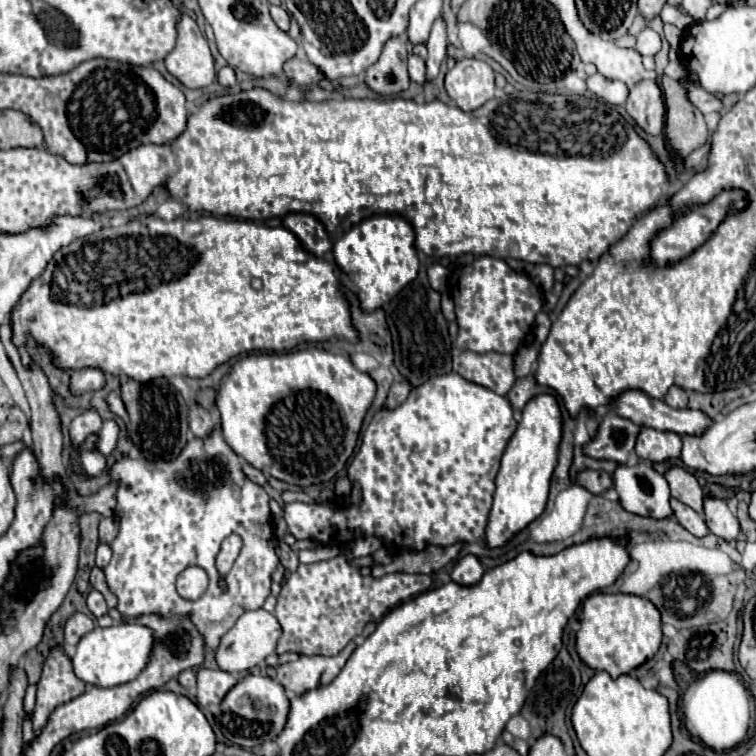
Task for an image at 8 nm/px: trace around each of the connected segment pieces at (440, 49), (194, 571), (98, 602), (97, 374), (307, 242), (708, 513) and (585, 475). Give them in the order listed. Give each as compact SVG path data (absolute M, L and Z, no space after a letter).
M438 17L438 21L434 23L426 47L428 47L428 57L426 57L426 83L428 83L438 75L440 63L446 59L448 41L446 41L446 23L442 17Z
M188 567L178 575L178 587L182 595L202 595L208 587L208 575L200 567Z
M90 589L90 593L86 595L86 605L88 605L88 609L90 609L96 617L108 613L108 607L106 607L106 601L104 601L104 595L102 595L100 591L96 591L96 589Z
M78 369L70 373L70 393L82 395L86 391L98 391L104 387L106 375L100 369Z
M290 213L284 217L284 227L290 227L290 231L302 239L306 251L314 251L314 255L324 255L332 247L322 223L314 215Z
M704 497L704 521L716 537L722 537L726 541L734 541L740 533L740 525L736 515L728 509L724 499L718 497Z
M586 469L578 473L578 483L588 489L594 495L604 493L608 487L612 487L612 477L606 471L594 471L594 469Z

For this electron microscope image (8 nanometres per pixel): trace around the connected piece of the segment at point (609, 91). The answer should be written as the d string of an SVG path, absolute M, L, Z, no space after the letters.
M600 73L590 75L586 79L586 87L588 87L588 91L592 91L596 97L604 99L610 105L624 105L626 97L628 97L628 87L622 81L606 79Z

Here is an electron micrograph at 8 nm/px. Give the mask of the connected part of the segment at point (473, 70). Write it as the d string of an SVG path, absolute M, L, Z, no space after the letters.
M460 59L446 73L444 87L462 111L474 111L494 97L494 71L486 61Z

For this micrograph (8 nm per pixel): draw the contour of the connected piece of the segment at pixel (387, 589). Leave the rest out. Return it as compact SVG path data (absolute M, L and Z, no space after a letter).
M334 557L330 561L320 561L312 565L300 565L282 585L282 591L278 595L278 605L276 605L276 619L282 625L282 637L278 641L276 653L282 655L286 651L296 651L302 655L338 655L348 641L358 637L366 623L382 619L392 607L396 607L402 601L408 601L424 591L428 591L432 585L432 579L428 575L416 573L416 575L406 575L406 573L390 573L380 579L374 577L364 577L360 574L357 566L348 565L344 557Z

